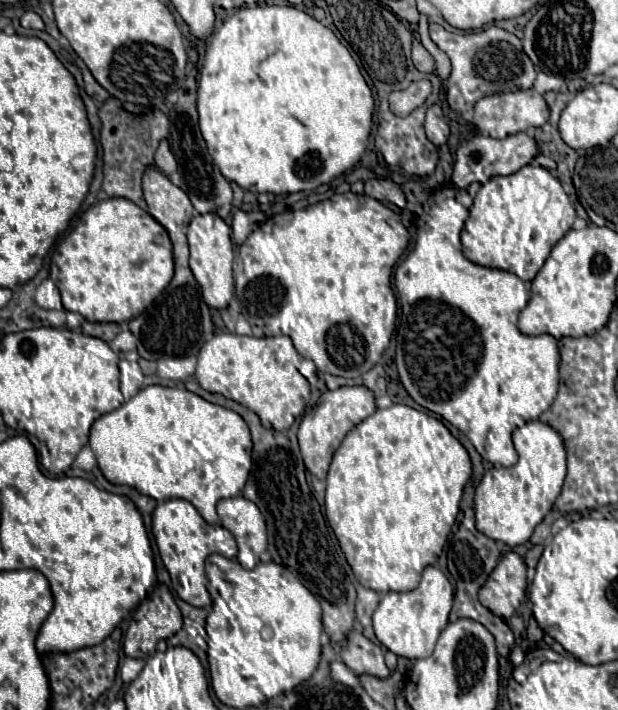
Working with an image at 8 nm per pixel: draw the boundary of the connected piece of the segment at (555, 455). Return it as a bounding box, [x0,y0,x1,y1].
[475,420,565,546]

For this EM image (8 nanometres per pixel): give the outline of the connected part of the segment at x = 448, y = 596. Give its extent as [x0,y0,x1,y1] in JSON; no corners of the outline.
[373,566,453,660]

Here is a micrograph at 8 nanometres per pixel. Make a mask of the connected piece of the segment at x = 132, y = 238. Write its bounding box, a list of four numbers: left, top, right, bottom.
[51,198,173,322]

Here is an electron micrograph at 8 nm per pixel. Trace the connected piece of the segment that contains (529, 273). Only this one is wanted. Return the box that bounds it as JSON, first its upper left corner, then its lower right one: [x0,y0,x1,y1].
[461,166,575,282]

